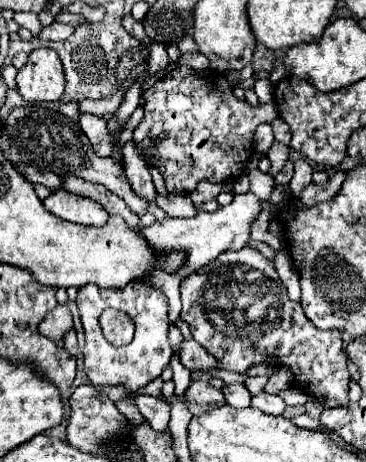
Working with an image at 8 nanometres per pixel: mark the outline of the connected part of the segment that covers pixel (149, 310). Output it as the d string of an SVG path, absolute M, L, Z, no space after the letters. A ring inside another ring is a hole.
M87 284L79 288L77 296L77 308L81 314L83 330L85 330L85 372L93 386L123 386L127 392L137 392L145 384L153 382L161 376L161 372L169 366L169 360L173 356L173 348L169 344L167 332L169 332L169 318L167 318L167 298L157 288L151 288L147 284L127 284L123 292L97 288L95 284ZM115 308L127 312L135 322L135 338L129 346L115 348L111 346L99 328L99 316L101 310Z

